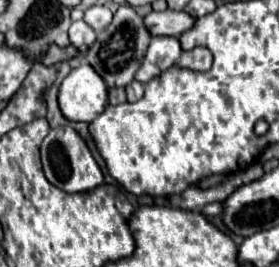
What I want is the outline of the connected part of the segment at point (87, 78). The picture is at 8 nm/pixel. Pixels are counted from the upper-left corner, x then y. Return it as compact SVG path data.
M82 63L62 81L58 103L66 119L90 123L108 107L108 87L90 63Z

